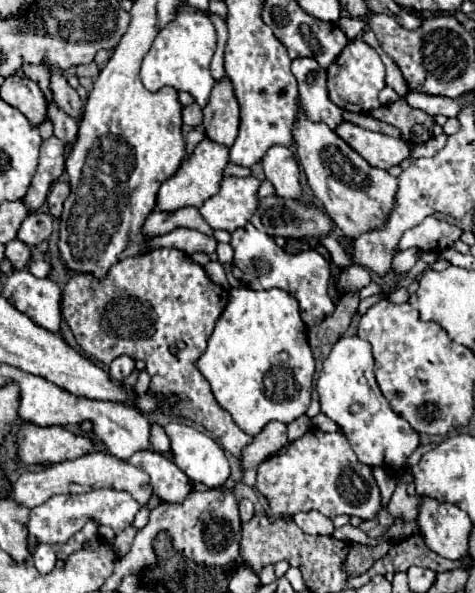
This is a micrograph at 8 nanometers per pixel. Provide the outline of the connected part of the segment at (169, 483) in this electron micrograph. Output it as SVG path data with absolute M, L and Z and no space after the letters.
M138 451L126 461L148 473L154 495L158 495L162 503L182 503L182 499L194 491L190 477L162 453Z

